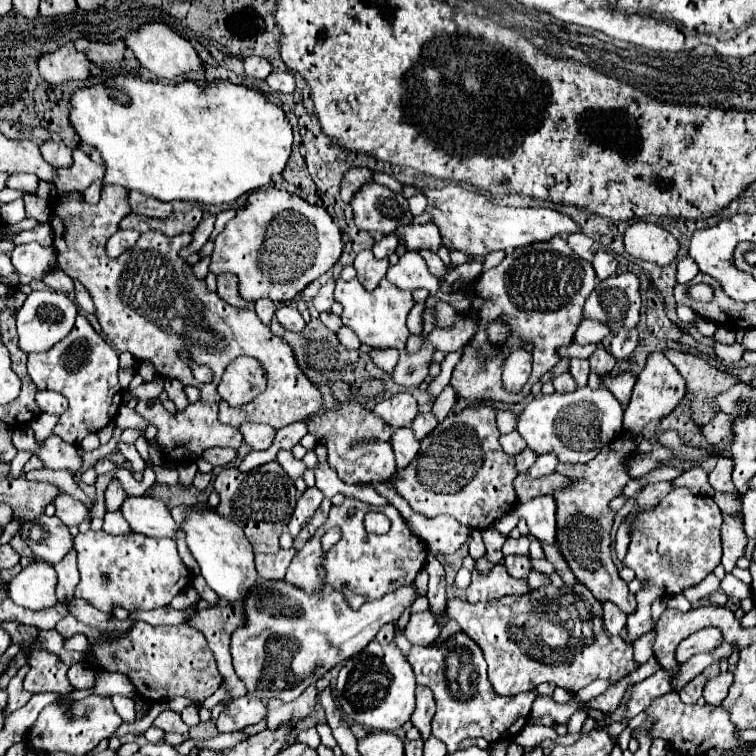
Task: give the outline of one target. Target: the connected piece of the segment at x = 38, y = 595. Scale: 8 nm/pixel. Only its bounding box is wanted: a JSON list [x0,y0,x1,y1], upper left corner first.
[10,562,58,610]

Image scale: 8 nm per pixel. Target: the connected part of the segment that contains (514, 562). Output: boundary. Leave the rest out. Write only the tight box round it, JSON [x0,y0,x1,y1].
[506,556,530,578]

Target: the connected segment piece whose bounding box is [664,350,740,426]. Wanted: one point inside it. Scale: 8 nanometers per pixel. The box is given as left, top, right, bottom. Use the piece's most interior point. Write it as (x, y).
(704, 382)

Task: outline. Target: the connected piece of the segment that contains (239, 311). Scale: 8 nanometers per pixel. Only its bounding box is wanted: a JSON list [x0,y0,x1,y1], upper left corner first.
[50,184,320,430]

